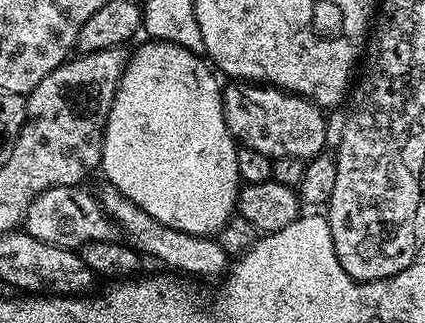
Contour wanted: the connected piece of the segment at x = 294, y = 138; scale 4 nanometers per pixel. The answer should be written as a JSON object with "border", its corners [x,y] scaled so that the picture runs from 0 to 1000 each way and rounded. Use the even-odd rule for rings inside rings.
{"border":[[[541,251],[522,288],[522,334],[546,427],[567,452],[602,461],[640,495],[659,486],[739,492],[769,464],[760,334],[711,294],[612,257]]]}

